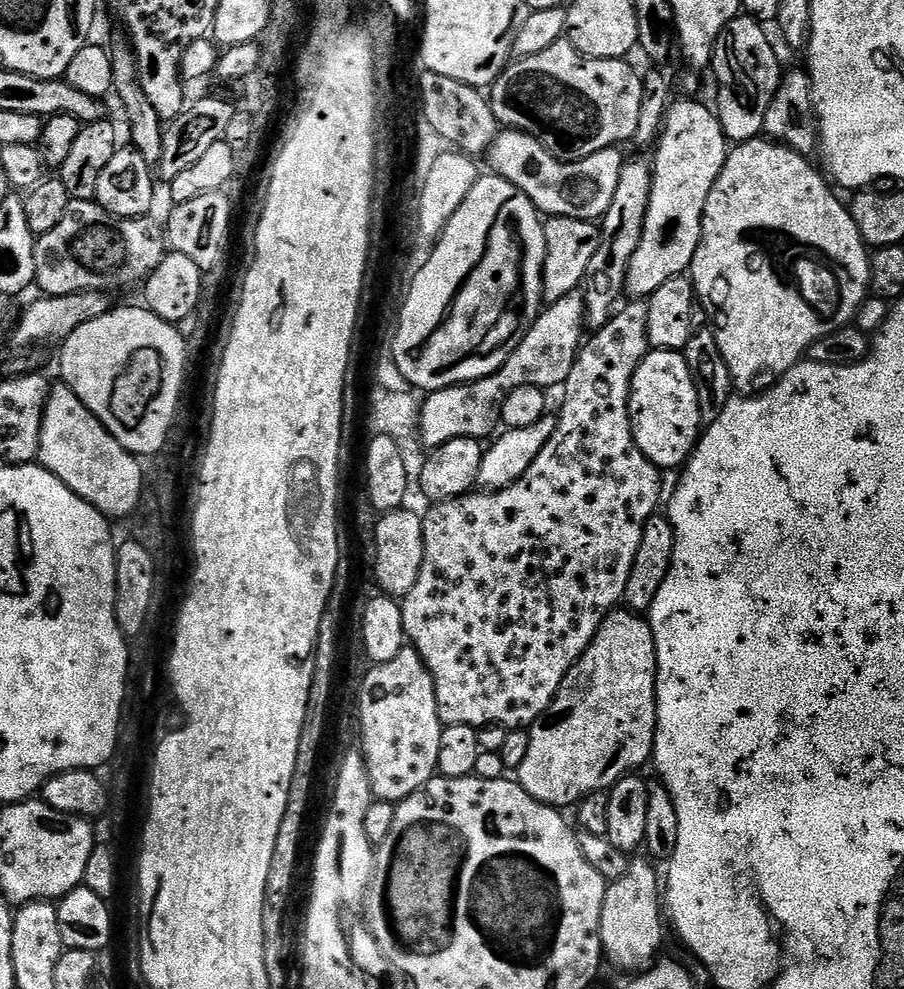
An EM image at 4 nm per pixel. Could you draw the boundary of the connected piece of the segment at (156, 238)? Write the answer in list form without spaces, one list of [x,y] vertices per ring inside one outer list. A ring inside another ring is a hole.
[[[69,199],[66,206],[66,214],[62,214],[62,222],[58,222],[58,226],[54,226],[54,230],[50,230],[50,234],[39,237],[34,250],[34,270],[36,271],[35,287],[41,288],[44,296],[65,296],[66,294],[74,294],[75,292],[104,292],[108,288],[124,288],[127,284],[139,285],[148,279],[148,275],[155,270],[162,262],[162,258],[166,254],[166,232],[163,227],[160,228],[152,221],[152,218],[137,218],[134,220],[117,219],[114,223],[113,217],[108,215],[108,211],[102,205],[96,203],[95,200],[73,200]]]

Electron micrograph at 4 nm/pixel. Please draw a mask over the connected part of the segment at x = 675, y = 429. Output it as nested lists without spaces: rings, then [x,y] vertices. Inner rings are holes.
[[[649,351],[632,379],[628,409],[636,444],[649,462],[661,470],[687,464],[702,435],[702,405],[683,351]]]

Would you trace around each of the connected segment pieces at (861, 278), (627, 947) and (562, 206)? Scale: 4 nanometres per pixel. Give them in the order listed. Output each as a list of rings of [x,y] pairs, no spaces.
[[[757,138],[737,143],[729,151],[726,162],[722,166],[722,174],[718,174],[718,182],[714,182],[714,186],[710,190],[710,198],[706,202],[704,221],[702,222],[702,238],[692,259],[690,279],[696,290],[699,303],[703,307],[705,304],[706,307],[712,308],[713,325],[711,324],[711,327],[716,333],[718,348],[722,350],[722,358],[732,375],[735,391],[740,394],[759,394],[768,391],[795,364],[799,364],[805,359],[808,348],[814,346],[814,342],[826,338],[840,328],[849,327],[856,319],[856,311],[870,294],[872,286],[870,249],[864,243],[849,205],[845,201],[843,204],[832,193],[833,185],[826,179],[825,173],[819,167],[816,169],[811,164],[812,162],[801,152],[795,152],[793,148],[787,148],[785,144],[777,144],[775,140]]]
[[[633,859],[626,874],[605,887],[602,902],[600,947],[603,955],[607,959],[609,956],[620,968],[636,968],[632,970],[647,969],[657,959],[656,951],[664,944],[664,924],[666,928],[662,915],[662,876],[656,873],[657,865],[651,859],[643,859]]]
[[[504,130],[492,141],[486,159],[492,163],[491,171],[510,181],[545,217],[565,216],[579,220],[599,221],[610,210],[618,190],[618,178],[626,163],[619,147],[607,148],[590,158],[570,162],[554,158],[540,143],[525,132]]]

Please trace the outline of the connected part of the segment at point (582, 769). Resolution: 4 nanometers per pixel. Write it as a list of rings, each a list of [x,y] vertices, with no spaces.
[[[624,606],[609,612],[598,634],[594,634],[590,646],[586,646],[582,658],[578,658],[578,662],[574,662],[566,678],[562,678],[562,686],[558,686],[558,694],[552,699],[548,709],[530,725],[528,737],[530,738],[530,750],[526,753],[526,758],[522,758],[522,766],[518,770],[518,782],[538,802],[551,804],[557,810],[564,810],[567,804],[575,805],[592,792],[603,792],[611,788],[623,776],[635,773],[644,763],[652,760],[652,747],[656,745],[656,647],[652,625],[641,613],[633,612]]]

